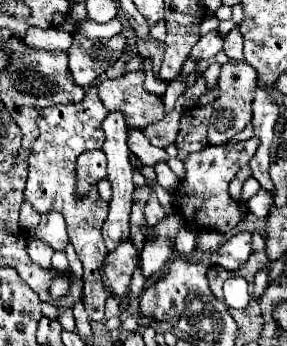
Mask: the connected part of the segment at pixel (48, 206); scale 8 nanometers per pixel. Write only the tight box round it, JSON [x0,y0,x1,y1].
[24,86,108,322]

